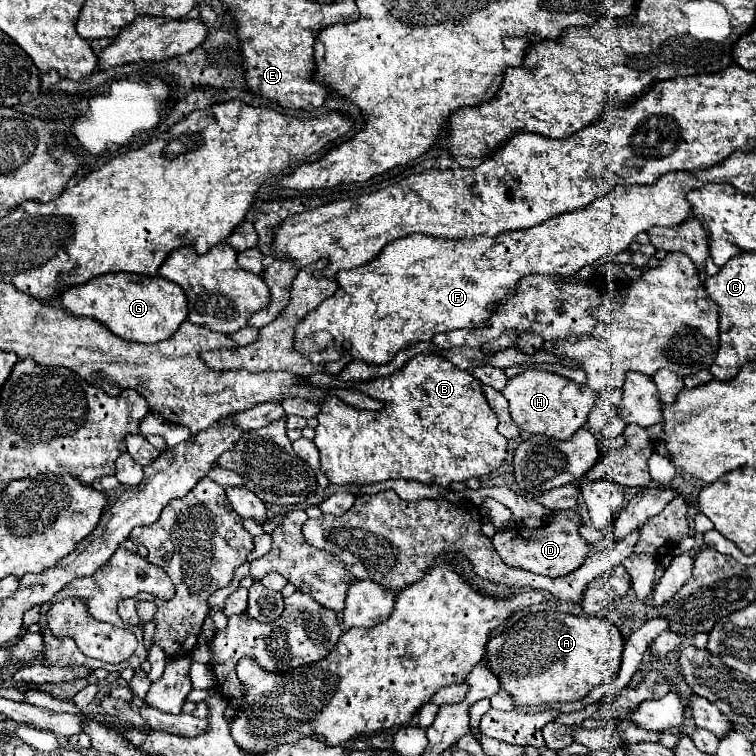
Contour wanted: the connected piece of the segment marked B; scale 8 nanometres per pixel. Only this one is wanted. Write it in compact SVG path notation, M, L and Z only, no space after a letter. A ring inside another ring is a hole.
M417 355L393 375L359 383L355 389L383 401L385 407L381 411L361 411L335 397L327 397L321 403L313 443L321 453L321 473L333 485L411 479L425 485L447 487L453 481L463 483L469 477L489 475L507 459L507 439L497 433L499 421L481 391L479 379L475 379L471 371L459 369L439 355Z

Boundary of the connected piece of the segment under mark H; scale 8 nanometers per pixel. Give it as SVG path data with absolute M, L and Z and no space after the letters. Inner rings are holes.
M525 369L523 373L511 377L501 393L509 401L511 419L523 431L553 439L569 439L577 429L581 429L587 423L597 397L597 393L587 385L579 385L567 377L539 369Z

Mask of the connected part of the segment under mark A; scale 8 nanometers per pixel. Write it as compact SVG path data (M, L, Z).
M527 613L511 623L505 631L491 637L487 643L487 665L499 677L501 687L509 691L517 705L543 705L543 703L567 703L583 699L593 687L611 683L621 667L623 637L615 623L603 617L575 617L565 613Z

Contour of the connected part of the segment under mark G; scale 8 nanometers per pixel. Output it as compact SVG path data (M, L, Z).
M107 273L85 285L71 287L59 297L63 307L73 315L87 315L107 325L115 335L127 341L159 343L169 339L187 319L185 291L163 277L143 277L135 273Z

